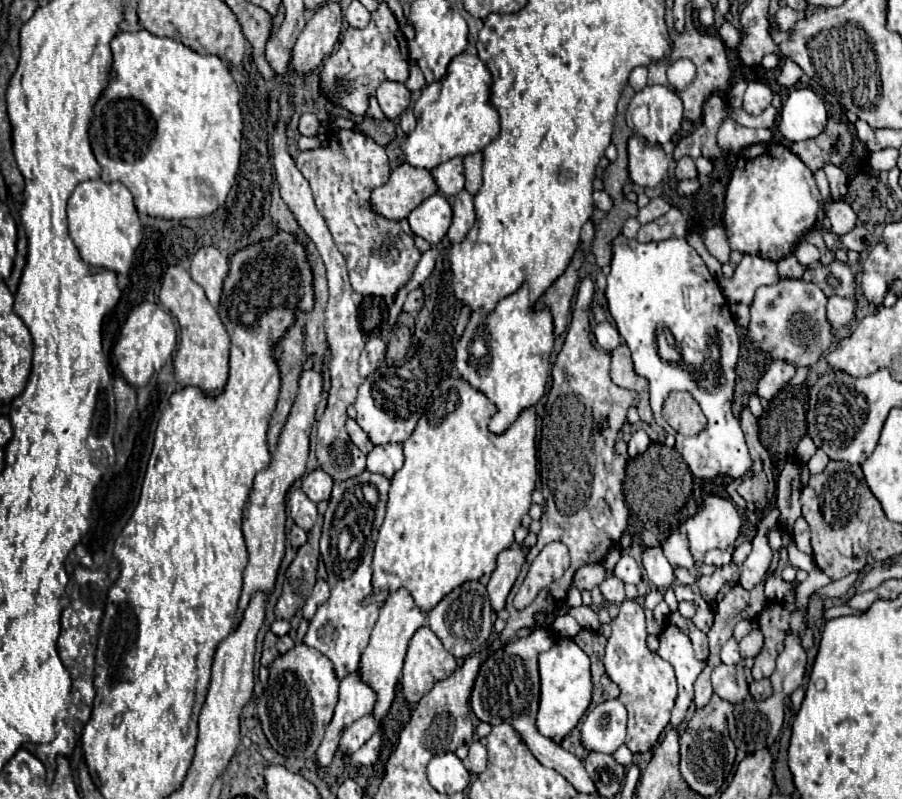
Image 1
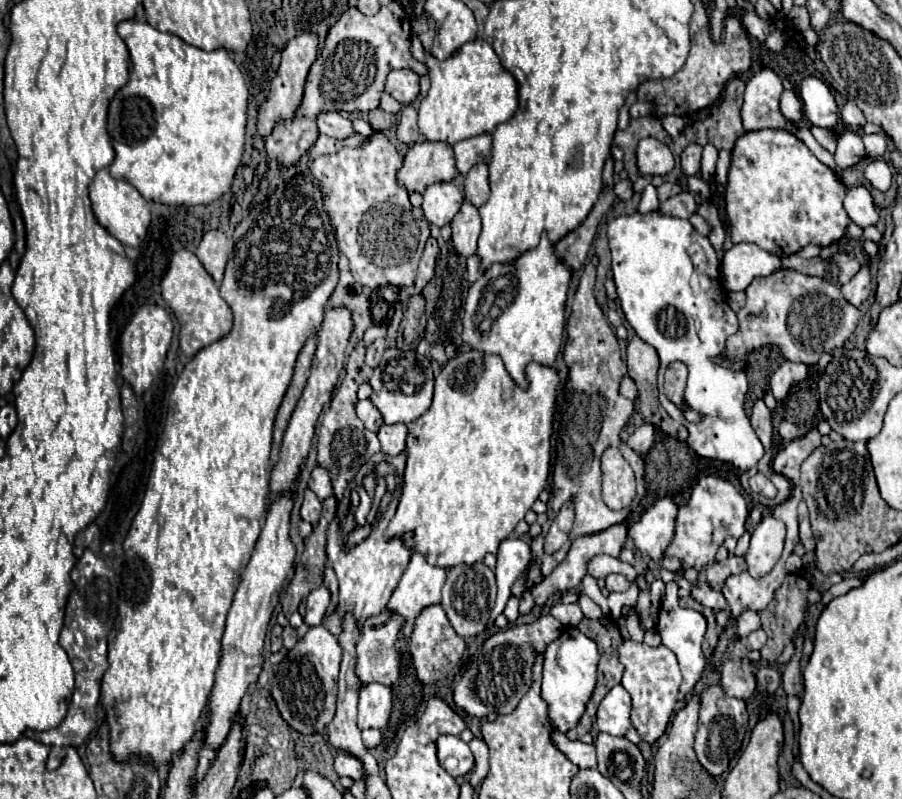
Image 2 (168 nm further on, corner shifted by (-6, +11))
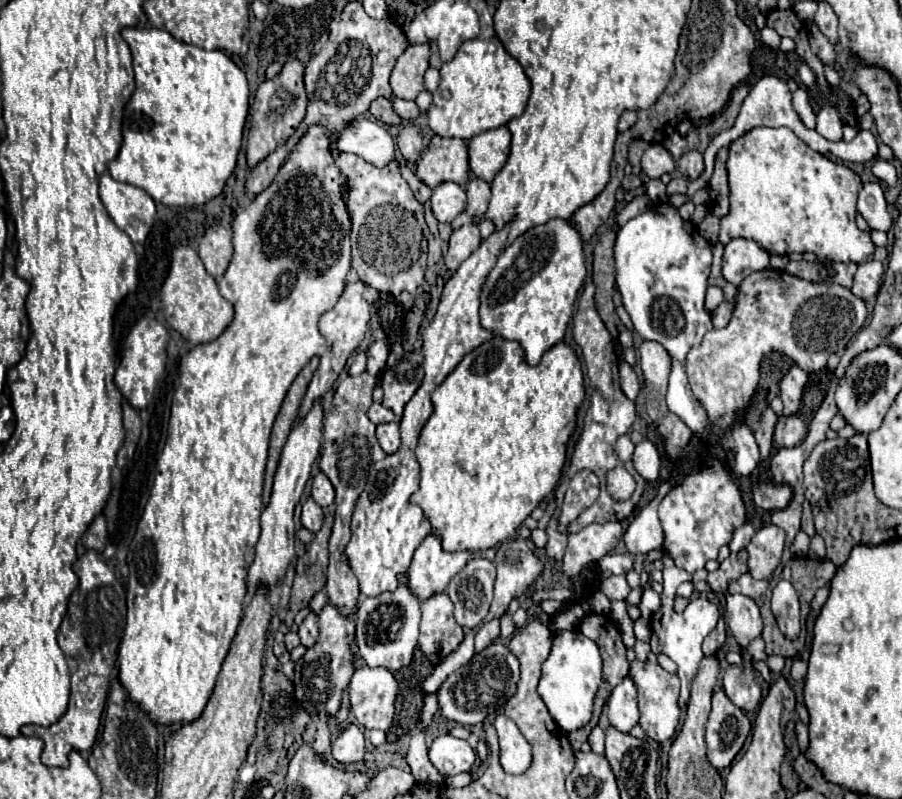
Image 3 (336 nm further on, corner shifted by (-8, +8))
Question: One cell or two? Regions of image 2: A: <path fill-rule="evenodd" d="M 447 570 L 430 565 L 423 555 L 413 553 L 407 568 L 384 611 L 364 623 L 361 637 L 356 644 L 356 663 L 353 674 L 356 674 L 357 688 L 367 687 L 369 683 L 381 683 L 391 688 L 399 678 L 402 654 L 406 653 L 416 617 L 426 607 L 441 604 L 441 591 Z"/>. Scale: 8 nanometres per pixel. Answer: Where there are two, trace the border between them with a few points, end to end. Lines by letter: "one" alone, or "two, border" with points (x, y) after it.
A: two, border (386, 607), (397, 614), (402, 620), (394, 643), (394, 648), (401, 655)

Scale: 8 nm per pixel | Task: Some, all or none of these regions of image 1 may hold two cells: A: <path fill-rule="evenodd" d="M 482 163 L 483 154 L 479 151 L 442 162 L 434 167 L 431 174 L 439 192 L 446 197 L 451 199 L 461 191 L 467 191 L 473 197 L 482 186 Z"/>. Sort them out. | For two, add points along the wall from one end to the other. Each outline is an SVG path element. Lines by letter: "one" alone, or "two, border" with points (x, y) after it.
A: two, border (463, 157), (463, 174), (465, 190)

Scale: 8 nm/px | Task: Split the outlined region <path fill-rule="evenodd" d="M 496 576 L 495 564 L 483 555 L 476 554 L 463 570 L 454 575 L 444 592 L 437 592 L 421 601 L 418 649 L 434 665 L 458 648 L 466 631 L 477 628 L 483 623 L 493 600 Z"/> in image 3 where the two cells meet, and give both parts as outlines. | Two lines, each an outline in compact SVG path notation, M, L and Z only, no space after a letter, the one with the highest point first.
M476 554L445 588L454 603L454 619L466 631L479 627L488 614L496 576L495 564Z
M445 591L421 601L418 649L434 665L454 652L464 639L466 630L456 622L453 611L454 603Z

